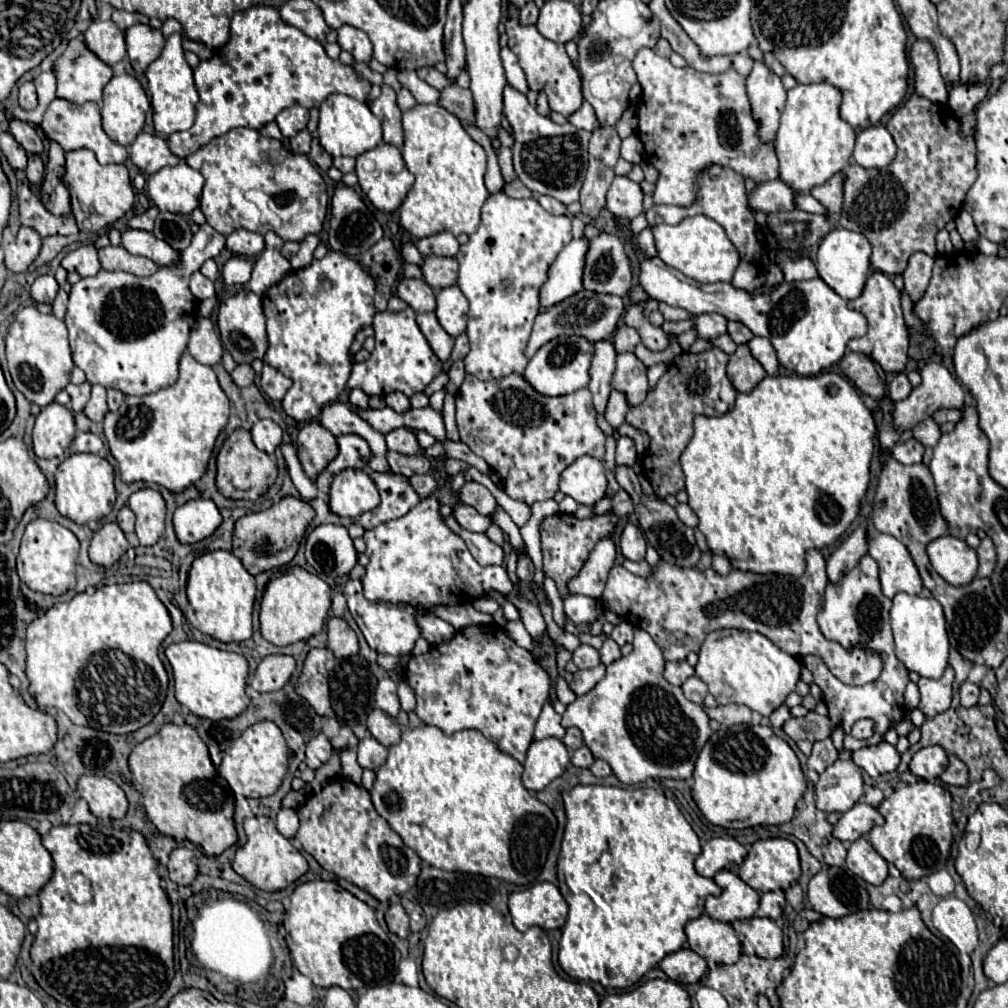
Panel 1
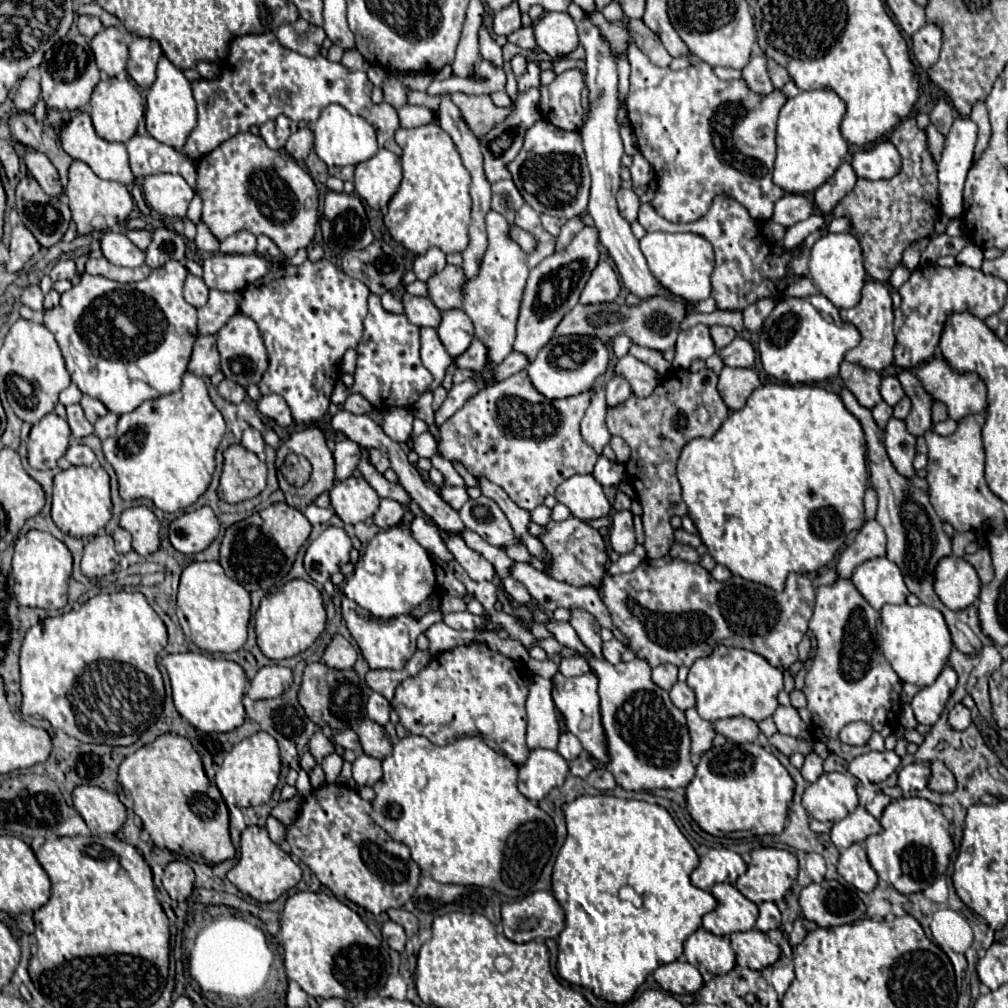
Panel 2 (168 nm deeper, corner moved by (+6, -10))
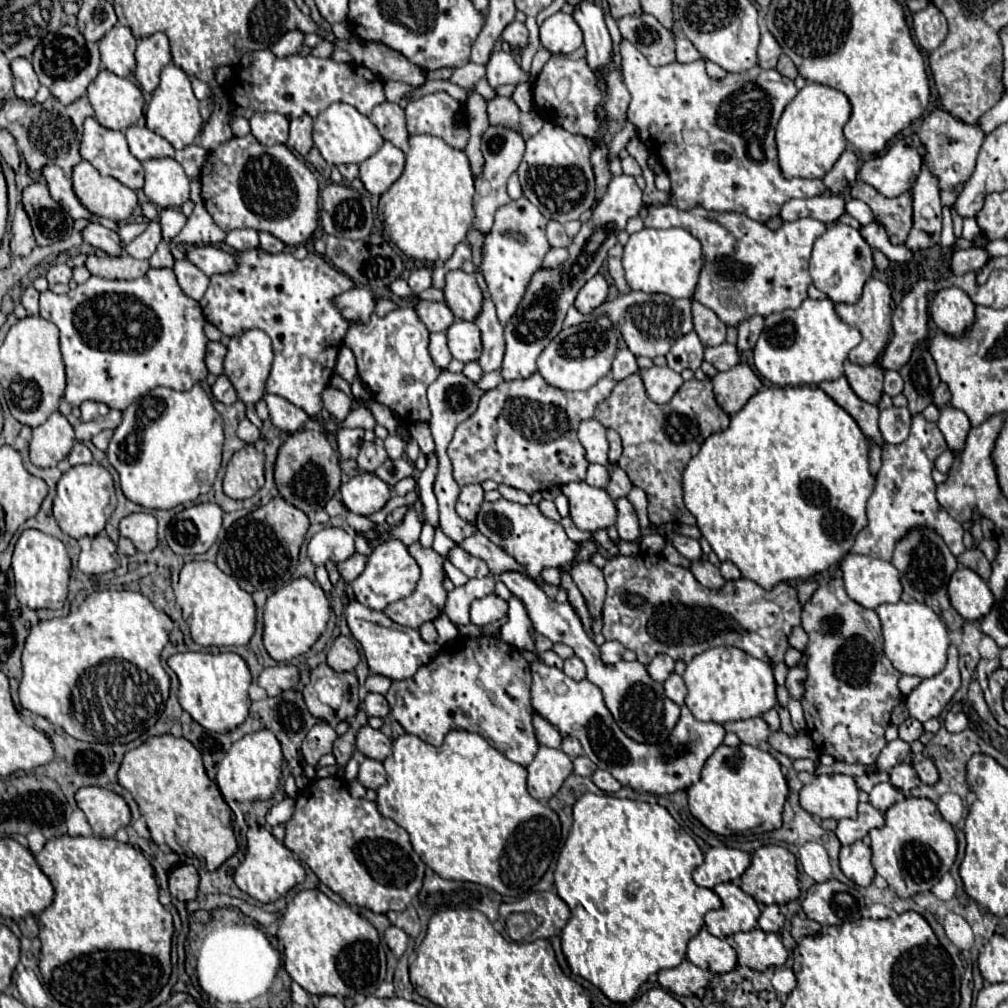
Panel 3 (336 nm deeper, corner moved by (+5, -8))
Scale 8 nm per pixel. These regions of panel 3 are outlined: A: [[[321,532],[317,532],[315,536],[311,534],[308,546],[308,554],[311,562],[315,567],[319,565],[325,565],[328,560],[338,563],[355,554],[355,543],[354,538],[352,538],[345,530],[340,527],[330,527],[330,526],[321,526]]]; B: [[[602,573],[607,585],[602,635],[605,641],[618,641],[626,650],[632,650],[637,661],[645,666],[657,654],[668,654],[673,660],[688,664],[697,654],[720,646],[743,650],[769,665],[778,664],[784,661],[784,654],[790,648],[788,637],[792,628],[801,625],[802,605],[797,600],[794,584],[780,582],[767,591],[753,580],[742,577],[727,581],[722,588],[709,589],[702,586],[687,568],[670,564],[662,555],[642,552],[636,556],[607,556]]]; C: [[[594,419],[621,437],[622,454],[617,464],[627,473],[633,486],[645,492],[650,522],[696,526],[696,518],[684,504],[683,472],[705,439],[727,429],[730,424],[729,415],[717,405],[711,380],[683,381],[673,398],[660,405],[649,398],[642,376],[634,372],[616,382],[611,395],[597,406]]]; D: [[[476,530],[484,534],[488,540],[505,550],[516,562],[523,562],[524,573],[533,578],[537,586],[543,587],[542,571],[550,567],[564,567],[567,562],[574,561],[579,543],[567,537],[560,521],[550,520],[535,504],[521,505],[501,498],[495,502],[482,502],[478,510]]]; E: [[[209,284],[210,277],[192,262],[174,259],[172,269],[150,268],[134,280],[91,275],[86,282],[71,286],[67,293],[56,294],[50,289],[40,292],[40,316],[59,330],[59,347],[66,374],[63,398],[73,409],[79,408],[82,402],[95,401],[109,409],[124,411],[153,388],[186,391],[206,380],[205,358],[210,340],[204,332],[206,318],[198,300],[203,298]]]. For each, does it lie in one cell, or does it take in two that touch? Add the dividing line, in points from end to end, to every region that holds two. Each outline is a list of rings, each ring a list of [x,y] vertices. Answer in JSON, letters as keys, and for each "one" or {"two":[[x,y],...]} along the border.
{"A":"one","B":"one","C":"one","D":"one","E":{"two":[[172,268],[178,286],[197,301]]}}

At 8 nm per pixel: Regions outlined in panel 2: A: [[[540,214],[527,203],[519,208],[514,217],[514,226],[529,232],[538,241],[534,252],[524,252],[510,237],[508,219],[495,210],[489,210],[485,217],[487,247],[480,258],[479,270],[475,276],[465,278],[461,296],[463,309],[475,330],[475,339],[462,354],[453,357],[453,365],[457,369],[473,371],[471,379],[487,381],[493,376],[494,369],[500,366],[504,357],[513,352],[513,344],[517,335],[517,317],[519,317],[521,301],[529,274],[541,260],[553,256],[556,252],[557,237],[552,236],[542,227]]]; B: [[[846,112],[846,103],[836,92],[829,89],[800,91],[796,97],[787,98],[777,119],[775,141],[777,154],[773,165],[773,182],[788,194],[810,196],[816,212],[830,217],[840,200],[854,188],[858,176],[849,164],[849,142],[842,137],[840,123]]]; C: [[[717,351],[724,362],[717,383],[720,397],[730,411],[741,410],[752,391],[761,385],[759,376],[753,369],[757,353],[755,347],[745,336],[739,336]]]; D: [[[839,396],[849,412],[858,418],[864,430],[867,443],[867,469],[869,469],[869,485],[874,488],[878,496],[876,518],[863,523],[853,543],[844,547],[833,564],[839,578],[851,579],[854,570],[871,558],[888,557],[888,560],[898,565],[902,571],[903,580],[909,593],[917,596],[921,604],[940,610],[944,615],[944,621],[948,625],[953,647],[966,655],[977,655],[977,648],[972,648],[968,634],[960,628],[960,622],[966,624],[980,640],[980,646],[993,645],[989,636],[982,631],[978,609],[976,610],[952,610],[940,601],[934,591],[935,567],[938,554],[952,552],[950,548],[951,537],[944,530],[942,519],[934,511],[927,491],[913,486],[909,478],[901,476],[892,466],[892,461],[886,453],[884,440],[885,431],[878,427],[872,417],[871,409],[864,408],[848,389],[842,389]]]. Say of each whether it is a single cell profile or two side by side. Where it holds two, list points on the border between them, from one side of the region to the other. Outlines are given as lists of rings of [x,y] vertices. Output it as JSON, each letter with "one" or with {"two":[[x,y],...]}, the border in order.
{"A":{"two":[[475,339],[486,349],[486,359],[479,370],[473,371]]},"B":{"two":[[848,161],[845,160],[811,196]]},"C":{"two":[[724,365],[749,367],[752,369]]},"D":{"two":[[875,518],[875,521],[881,527],[886,537],[885,554]]}}

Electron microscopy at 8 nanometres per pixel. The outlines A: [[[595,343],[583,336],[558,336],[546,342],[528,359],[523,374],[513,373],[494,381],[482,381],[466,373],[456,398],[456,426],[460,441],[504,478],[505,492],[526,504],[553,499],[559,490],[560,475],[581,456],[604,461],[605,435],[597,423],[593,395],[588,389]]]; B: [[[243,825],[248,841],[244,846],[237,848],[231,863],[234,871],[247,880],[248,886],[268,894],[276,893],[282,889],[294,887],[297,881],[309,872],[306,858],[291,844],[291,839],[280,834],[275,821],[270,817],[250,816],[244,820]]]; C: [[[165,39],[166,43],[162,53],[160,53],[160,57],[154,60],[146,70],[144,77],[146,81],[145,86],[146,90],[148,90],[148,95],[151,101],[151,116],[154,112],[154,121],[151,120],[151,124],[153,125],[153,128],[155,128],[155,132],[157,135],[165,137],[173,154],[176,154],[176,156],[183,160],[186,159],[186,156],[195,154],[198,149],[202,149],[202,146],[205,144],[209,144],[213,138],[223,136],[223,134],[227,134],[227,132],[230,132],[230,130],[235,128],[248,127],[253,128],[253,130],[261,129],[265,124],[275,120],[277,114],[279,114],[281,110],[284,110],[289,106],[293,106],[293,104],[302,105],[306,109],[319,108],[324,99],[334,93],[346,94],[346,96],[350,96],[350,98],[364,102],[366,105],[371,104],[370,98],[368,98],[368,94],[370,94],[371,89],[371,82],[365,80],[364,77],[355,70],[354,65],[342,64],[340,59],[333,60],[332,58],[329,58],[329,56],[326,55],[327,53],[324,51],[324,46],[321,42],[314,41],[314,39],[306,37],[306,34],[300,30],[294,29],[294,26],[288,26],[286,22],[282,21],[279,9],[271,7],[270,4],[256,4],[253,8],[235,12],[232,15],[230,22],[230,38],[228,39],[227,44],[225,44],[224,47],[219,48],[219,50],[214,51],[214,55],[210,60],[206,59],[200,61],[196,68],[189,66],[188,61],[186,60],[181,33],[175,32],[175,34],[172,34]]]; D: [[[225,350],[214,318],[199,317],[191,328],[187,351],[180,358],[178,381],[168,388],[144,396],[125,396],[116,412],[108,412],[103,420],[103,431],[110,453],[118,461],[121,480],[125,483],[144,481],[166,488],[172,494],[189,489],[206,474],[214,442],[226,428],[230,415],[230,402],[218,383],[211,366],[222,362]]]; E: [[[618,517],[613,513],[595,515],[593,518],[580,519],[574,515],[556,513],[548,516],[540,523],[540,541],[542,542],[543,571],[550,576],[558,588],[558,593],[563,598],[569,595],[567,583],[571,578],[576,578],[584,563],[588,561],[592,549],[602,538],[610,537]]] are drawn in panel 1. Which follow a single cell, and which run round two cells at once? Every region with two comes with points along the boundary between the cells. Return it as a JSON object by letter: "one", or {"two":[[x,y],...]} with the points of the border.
{"A":{"two":[[523,374],[523,377],[536,390],[545,395],[561,395],[584,386],[586,387]]},"B":"one","C":{"two":[[193,68],[192,76],[198,95],[193,123],[187,129],[174,131],[165,137]]},"D":{"two":[[186,351],[198,361],[210,366]]},"E":"one"}

